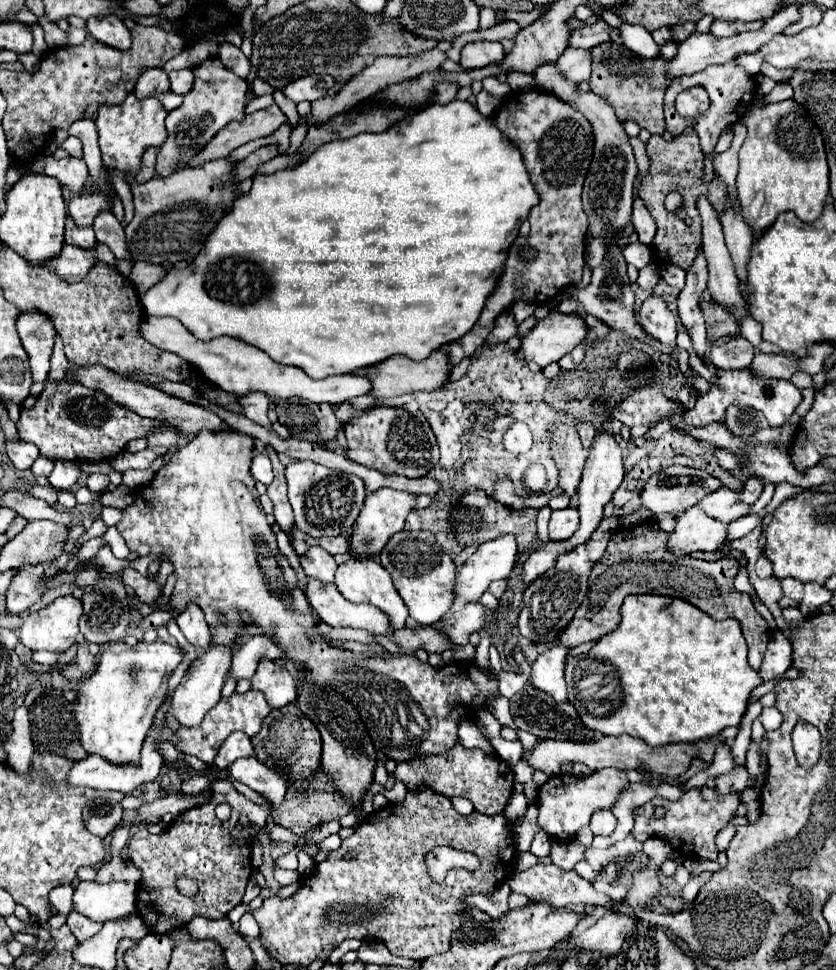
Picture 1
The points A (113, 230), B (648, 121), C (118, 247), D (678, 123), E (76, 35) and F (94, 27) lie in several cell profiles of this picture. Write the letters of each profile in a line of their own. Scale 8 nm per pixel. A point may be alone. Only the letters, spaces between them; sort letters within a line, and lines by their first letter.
A C
B
D
E
F

